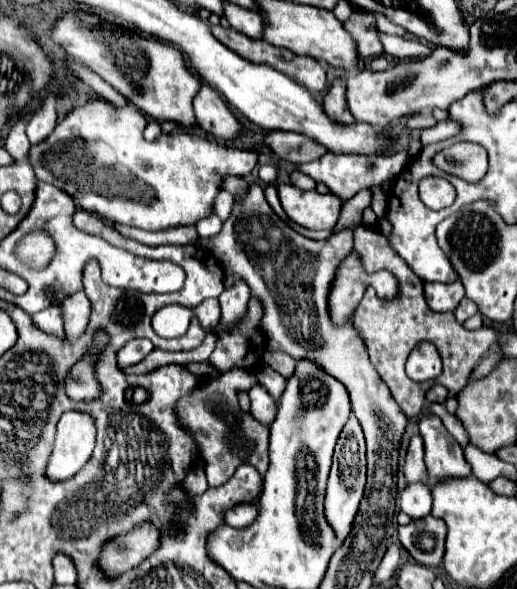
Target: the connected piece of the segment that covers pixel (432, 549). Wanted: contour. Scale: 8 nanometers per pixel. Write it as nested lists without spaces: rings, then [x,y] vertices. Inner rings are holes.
[[[432,515],[416,519],[404,527],[398,527],[398,541],[416,559],[416,563],[426,567],[438,567],[444,557],[446,525],[442,519]]]

